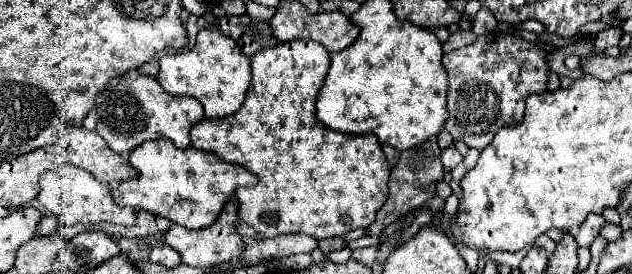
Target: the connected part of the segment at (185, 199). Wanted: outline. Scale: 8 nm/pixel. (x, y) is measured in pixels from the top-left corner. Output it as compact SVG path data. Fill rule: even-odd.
M155 139L139 145L131 151L129 161L139 171L139 177L113 187L113 201L123 207L129 205L145 209L157 217L167 217L171 223L187 229L213 225L237 187L257 185L257 177L251 171L195 147L177 149L169 139Z

